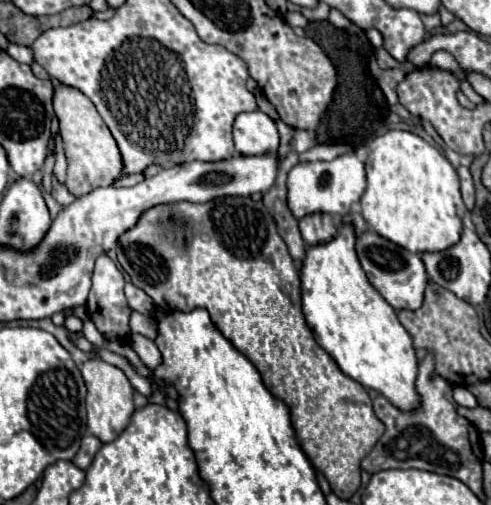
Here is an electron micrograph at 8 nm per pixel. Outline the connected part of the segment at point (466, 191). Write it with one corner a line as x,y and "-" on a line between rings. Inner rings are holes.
458,167
458,175
460,175
460,181
462,181
464,205
466,205
466,209
472,211
472,207
474,207
474,183
472,183
470,169
468,167

